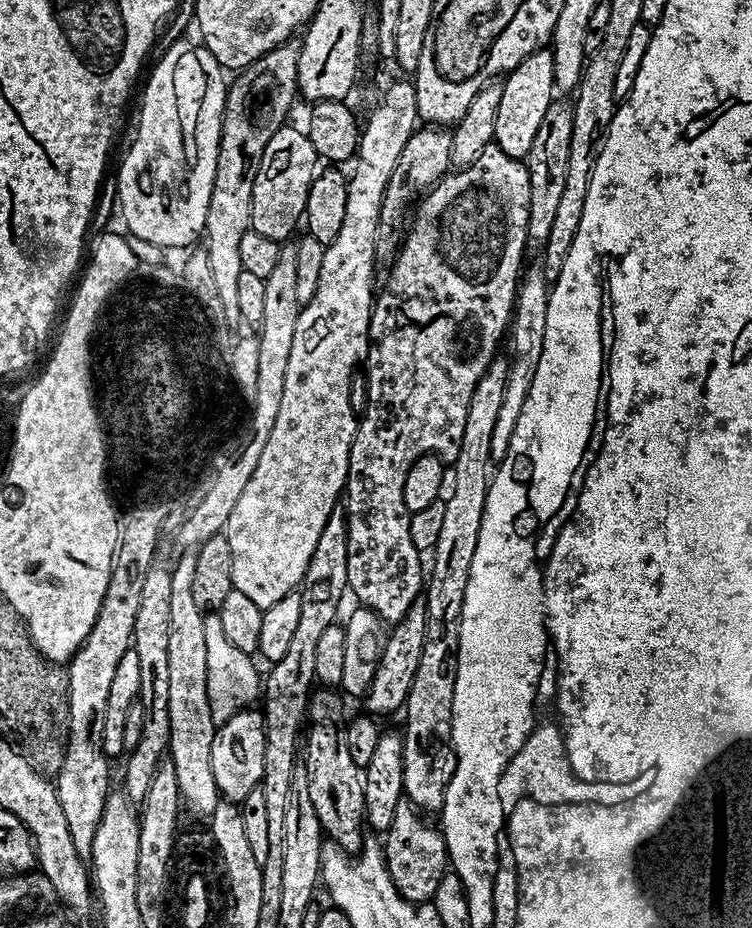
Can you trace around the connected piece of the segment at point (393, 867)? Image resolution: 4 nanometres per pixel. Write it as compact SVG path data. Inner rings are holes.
M401 798L398 802L398 810L394 810L394 822L390 824L387 832L382 836L382 851L384 865L402 898L406 898L411 904L427 904L435 901L436 891L442 882L442 878L450 870L448 859L448 847L444 841L443 831L439 827L431 828L424 820L419 808L415 808L407 798Z

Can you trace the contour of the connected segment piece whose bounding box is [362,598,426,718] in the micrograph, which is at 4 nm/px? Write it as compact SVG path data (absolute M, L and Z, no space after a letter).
M421 598L413 600L410 610L402 613L397 624L391 625L384 641L374 678L364 692L363 711L377 718L388 716L391 712L399 713L410 694L410 682L418 671L418 662L422 658L422 642L426 642L426 602Z

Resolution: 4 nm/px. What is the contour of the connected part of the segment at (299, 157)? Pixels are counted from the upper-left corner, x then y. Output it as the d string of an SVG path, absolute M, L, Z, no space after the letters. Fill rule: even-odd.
M290 126L280 127L266 143L253 184L251 231L266 234L281 242L301 223L306 194L318 171L318 157L307 131Z

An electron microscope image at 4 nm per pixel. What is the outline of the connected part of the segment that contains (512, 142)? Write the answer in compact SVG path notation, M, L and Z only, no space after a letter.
M540 48L534 54L530 54L503 77L502 83L504 89L502 103L498 105L498 122L494 126L494 142L506 155L524 158L527 157L530 145L534 142L534 134L554 99L556 83L551 51L548 48Z

